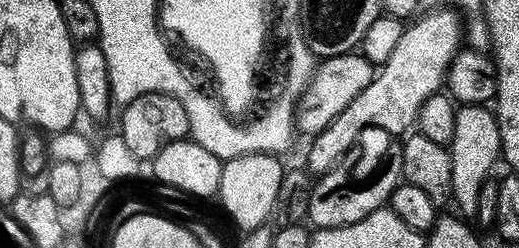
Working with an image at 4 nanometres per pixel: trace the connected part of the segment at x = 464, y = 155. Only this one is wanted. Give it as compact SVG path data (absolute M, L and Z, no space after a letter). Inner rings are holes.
M460 105L454 119L454 135L450 146L450 172L454 178L452 201L461 209L465 218L475 218L478 211L478 195L482 195L482 183L493 176L492 168L501 160L500 128L496 114L488 105Z

